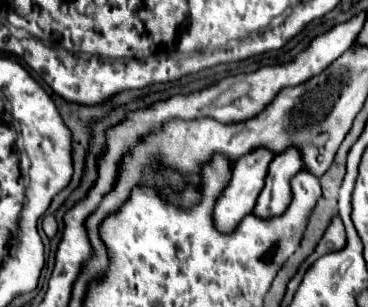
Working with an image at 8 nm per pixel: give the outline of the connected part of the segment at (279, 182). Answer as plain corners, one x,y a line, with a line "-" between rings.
281,152
281,156
275,156
269,164
267,180
253,208
253,216
261,220
281,216
293,198
291,178
299,170
301,170
301,156
297,156
297,152

